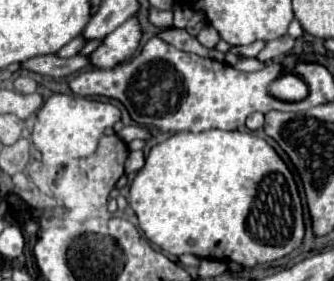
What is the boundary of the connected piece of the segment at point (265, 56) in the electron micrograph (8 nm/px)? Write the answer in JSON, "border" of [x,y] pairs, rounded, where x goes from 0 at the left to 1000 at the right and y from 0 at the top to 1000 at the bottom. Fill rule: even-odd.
{"border":[[[856,121],[856,128],[844,128],[844,135],[832,135],[832,142],[796,149],[790,178],[784,178],[766,206],[772,206],[778,221],[808,221],[808,214],[820,214],[826,199],[844,199],[844,192],[868,185],[874,164],[880,164],[880,135],[868,135],[868,128]]]}

